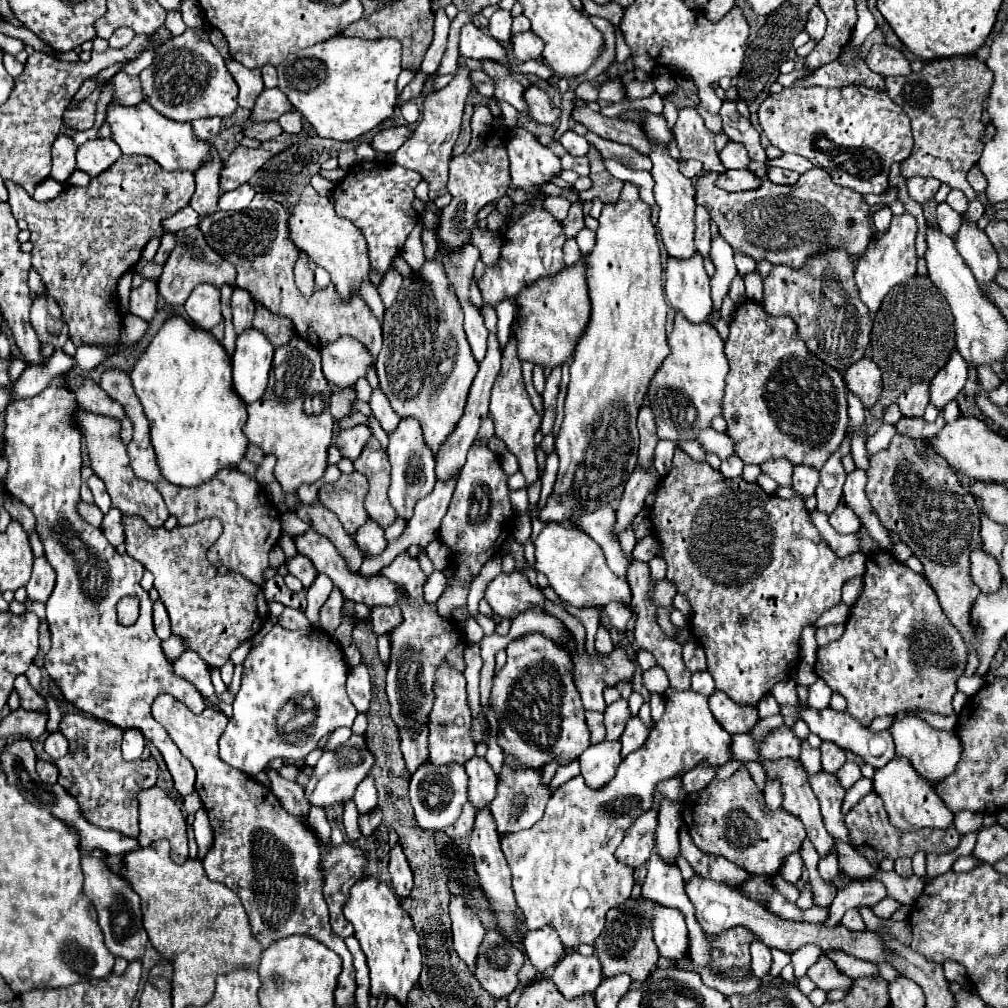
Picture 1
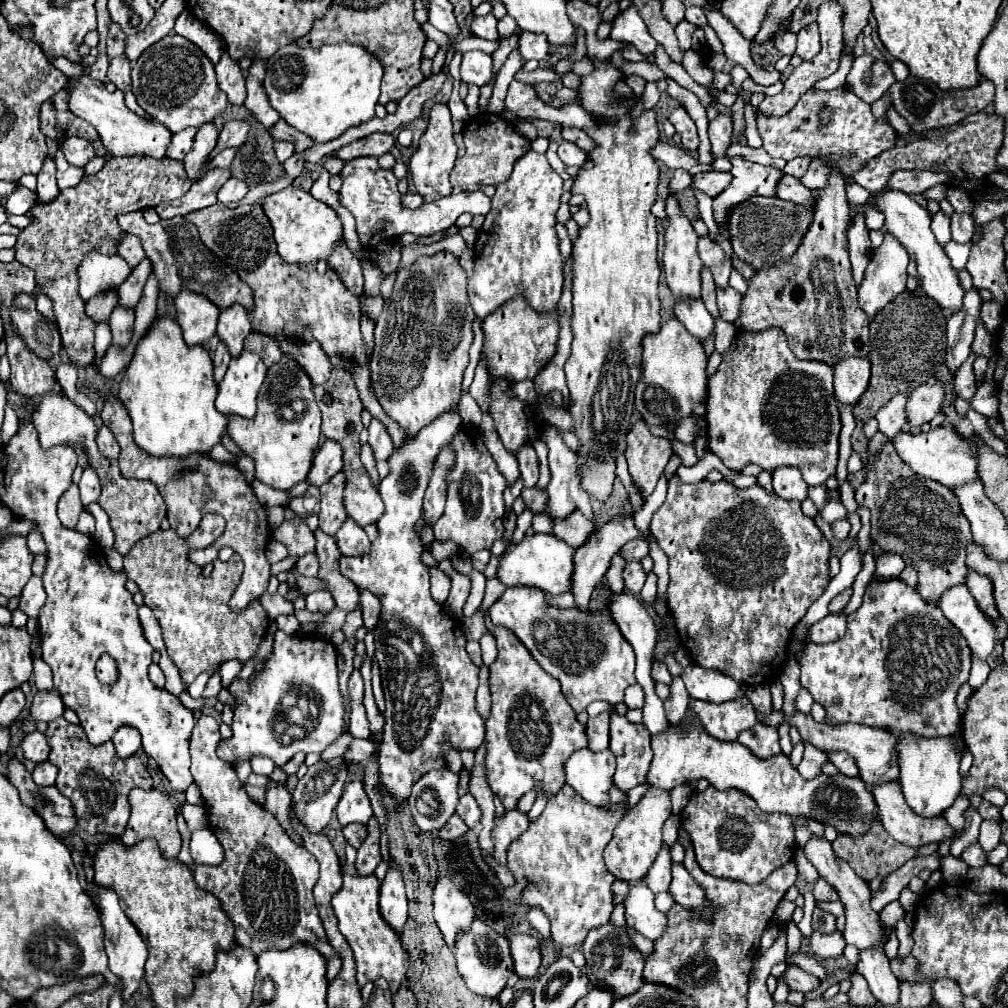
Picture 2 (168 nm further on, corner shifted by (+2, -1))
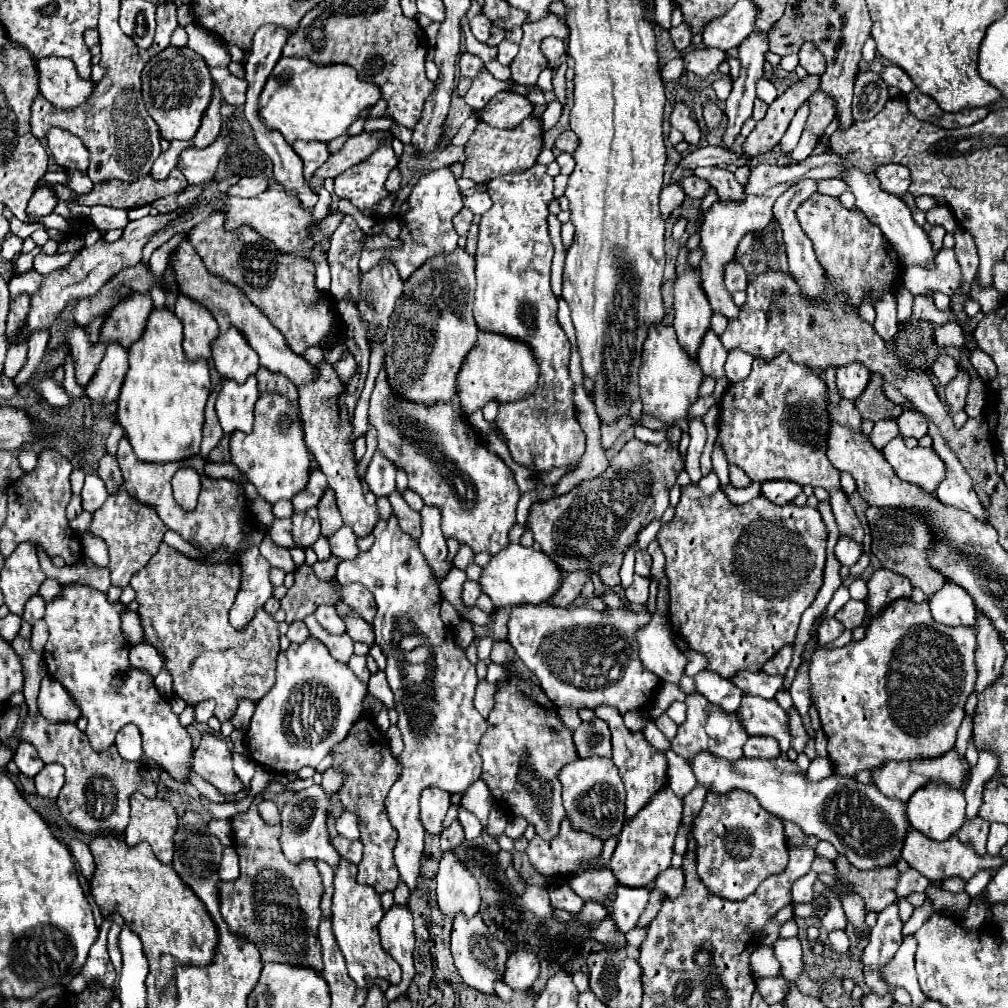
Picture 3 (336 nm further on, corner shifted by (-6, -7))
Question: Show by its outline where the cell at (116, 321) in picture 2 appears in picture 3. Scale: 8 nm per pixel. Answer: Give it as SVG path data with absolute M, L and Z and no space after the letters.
M109 344L95 376L85 386L85 394L97 404L103 406L111 404L119 396L125 372L127 372L127 350L121 348L119 344Z

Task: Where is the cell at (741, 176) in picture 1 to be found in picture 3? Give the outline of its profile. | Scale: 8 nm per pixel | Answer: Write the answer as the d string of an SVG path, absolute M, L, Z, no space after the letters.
M685 176L685 178L681 178L679 186L683 188L685 196L689 196L689 198L699 198L699 196L703 196L703 192L709 190L707 180L697 178L697 176Z

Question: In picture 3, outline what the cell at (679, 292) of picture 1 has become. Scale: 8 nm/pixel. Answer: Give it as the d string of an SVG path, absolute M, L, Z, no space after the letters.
M709 330L701 342L701 348L699 348L699 366L703 368L703 374L705 378L715 378L715 380L721 380L725 376L723 372L723 364L727 360L727 352L723 348L723 344L719 342L719 336Z

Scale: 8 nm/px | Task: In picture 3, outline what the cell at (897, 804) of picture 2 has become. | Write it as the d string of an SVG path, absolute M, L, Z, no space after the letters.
M909 828L907 838L905 838L905 846L903 846L903 860L911 868L915 868L921 876L925 876L929 882L943 882L943 880L953 878L953 876L959 876L963 880L971 880L971 876L975 876L975 872L997 870L997 868L1003 866L1003 858L1001 856L985 854L985 858L983 858L969 844L961 844L955 838L957 836L951 836L945 842L933 842L927 836L923 836L921 832L913 832L913 828Z

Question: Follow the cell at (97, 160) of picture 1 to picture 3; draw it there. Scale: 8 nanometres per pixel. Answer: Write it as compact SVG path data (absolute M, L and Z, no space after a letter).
M49 128L45 138L47 138L47 148L55 164L59 164L61 168L87 172L89 152L83 146L83 142L79 142L71 132L61 128Z

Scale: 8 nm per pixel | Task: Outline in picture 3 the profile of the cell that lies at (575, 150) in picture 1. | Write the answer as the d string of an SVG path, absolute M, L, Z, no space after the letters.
M559 154L555 160L557 160L557 164L559 164L559 172L561 172L561 174L569 176L569 174L573 172L573 168L575 168L575 160L573 160L571 154Z

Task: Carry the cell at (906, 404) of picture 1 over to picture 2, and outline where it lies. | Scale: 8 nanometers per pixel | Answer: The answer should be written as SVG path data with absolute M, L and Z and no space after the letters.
M895 394L895 398L891 398L891 402L887 402L887 406L883 406L877 412L877 422L879 422L879 430L893 438L895 434L899 434L903 430L903 426L907 424L907 414L905 414L905 404L907 404L907 394Z

